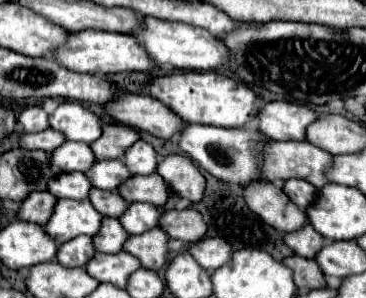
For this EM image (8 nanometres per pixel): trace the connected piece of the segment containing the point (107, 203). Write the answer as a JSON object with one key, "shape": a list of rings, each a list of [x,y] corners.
{"shape":[[[91,189],[89,201],[105,217],[121,217],[121,213],[125,213],[125,209],[127,209],[127,203],[123,201],[123,197],[117,195],[117,191]]]}

